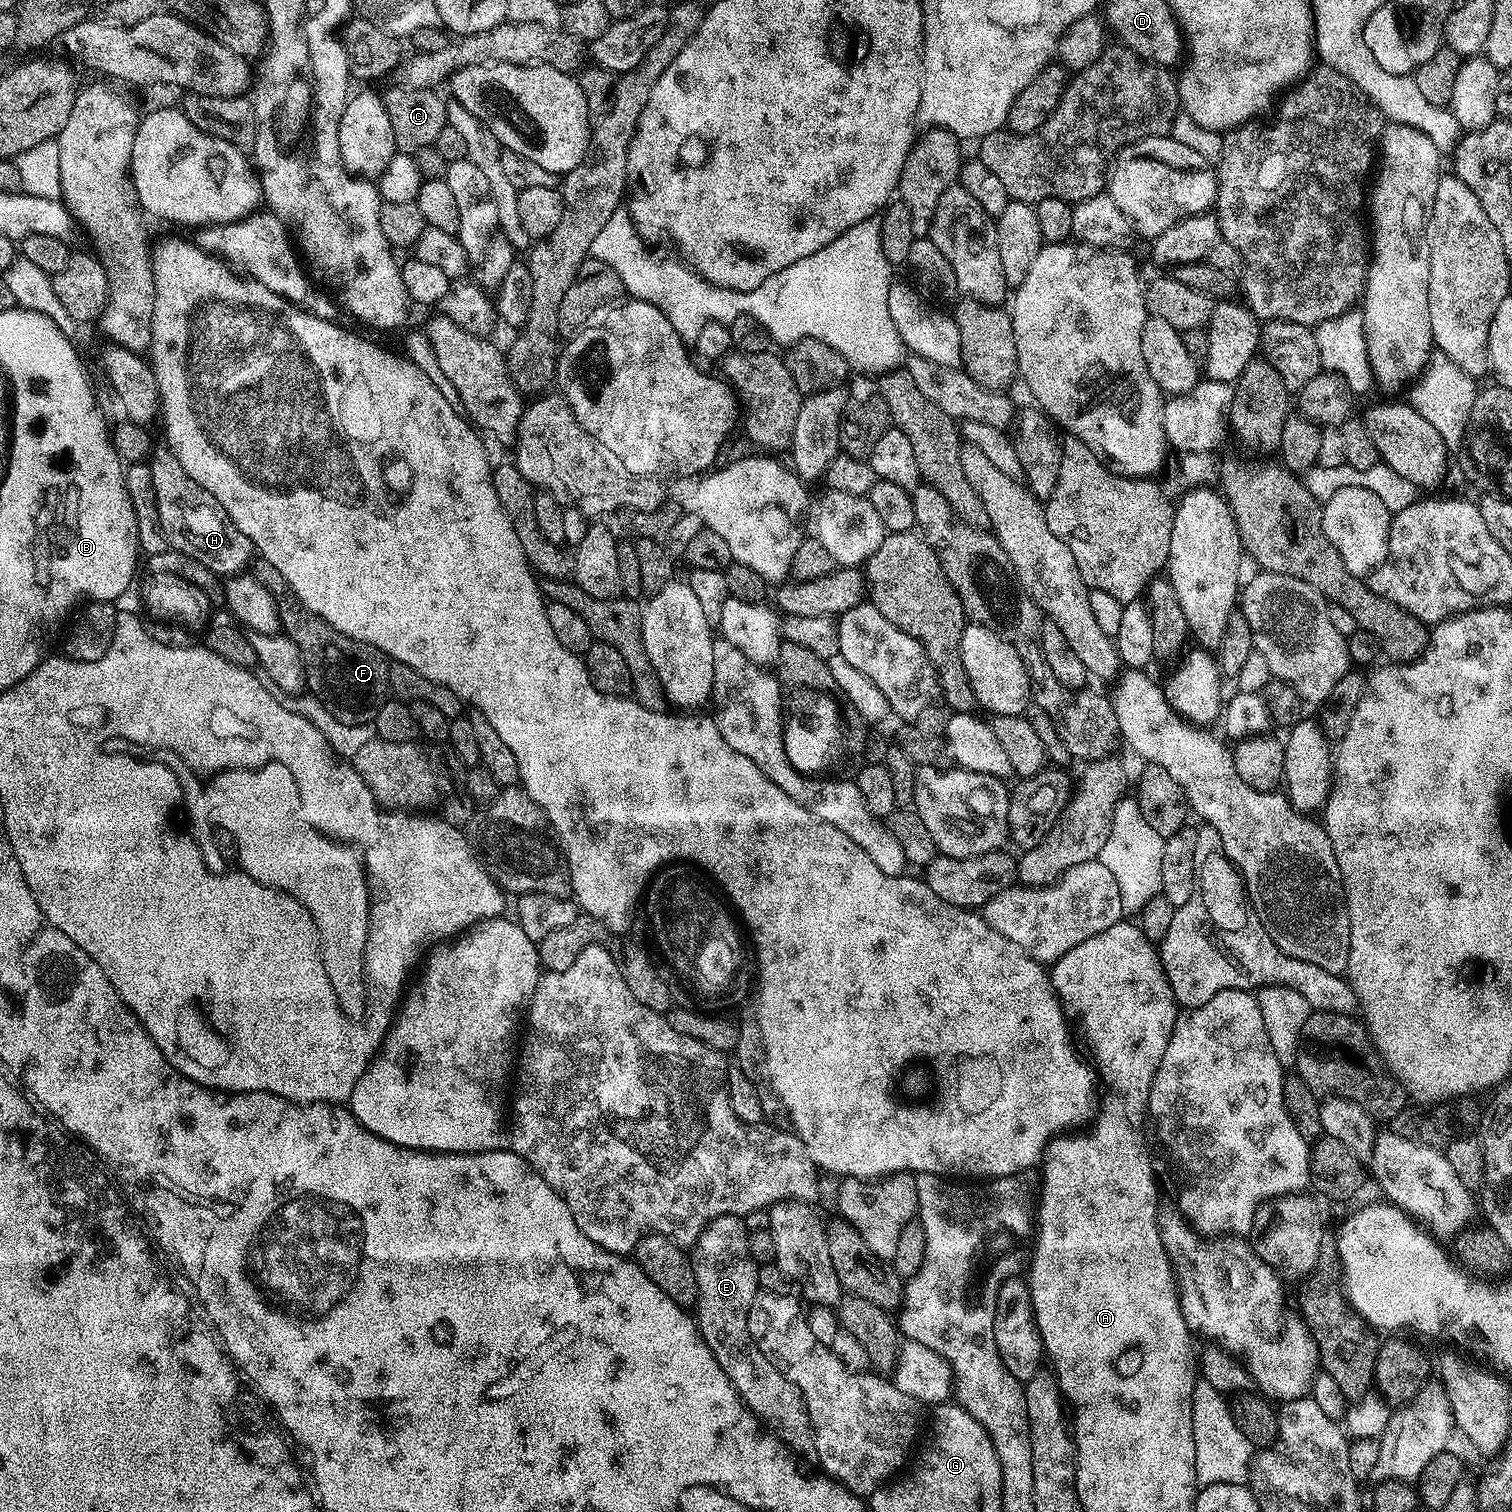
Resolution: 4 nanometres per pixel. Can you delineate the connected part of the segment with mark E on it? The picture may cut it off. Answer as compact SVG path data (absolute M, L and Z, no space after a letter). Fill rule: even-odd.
M739 1216L716 1218L704 1227L698 1242L691 1249L692 1269L694 1270L694 1278L698 1282L698 1299L694 1305L694 1319L700 1329L700 1337L706 1342L706 1346L710 1346L718 1366L722 1366L726 1378L730 1378L733 1390L740 1396L740 1401L756 1415L761 1425L771 1432L785 1448L796 1454L799 1452L812 1454L816 1450L814 1430L810 1422L810 1414L806 1410L806 1402L802 1398L798 1386L794 1386L794 1382L787 1380L764 1357L762 1350L753 1348L752 1340L748 1337L748 1315L758 1291L758 1266L750 1258L750 1246L748 1245L750 1228L749 1225L744 1224L747 1223Z

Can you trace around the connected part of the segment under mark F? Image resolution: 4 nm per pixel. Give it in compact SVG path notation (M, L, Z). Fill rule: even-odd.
M257 555L250 565L250 572L258 582L262 582L262 586L266 586L266 590L270 590L276 603L276 613L280 615L280 628L283 635L289 636L294 642L294 646L298 646L307 691L316 699L321 700L326 706L326 710L330 710L330 714L334 714L334 718L338 718L338 722L373 723L378 710L390 696L389 657L366 642L355 640L334 630L334 626L330 626L322 618L318 618L318 614L309 610L288 589L286 578L282 578L282 574L278 574L278 569L270 562L266 562L266 558Z

